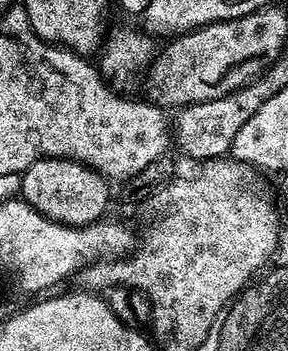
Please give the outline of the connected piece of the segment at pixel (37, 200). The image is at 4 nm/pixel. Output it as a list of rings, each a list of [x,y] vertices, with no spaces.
[[[42,157],[21,174],[21,200],[27,201],[36,211],[61,225],[90,225],[103,220],[110,189],[105,177],[97,169],[90,169],[79,161],[67,157]]]

